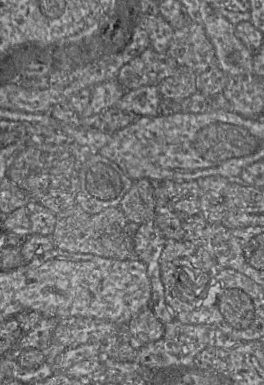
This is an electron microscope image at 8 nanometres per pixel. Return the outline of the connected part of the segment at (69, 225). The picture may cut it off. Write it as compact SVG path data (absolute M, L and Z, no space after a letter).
M75 203L56 214L51 239L54 247L63 251L125 260L134 257L133 228L119 206L105 208L97 214L89 214Z

